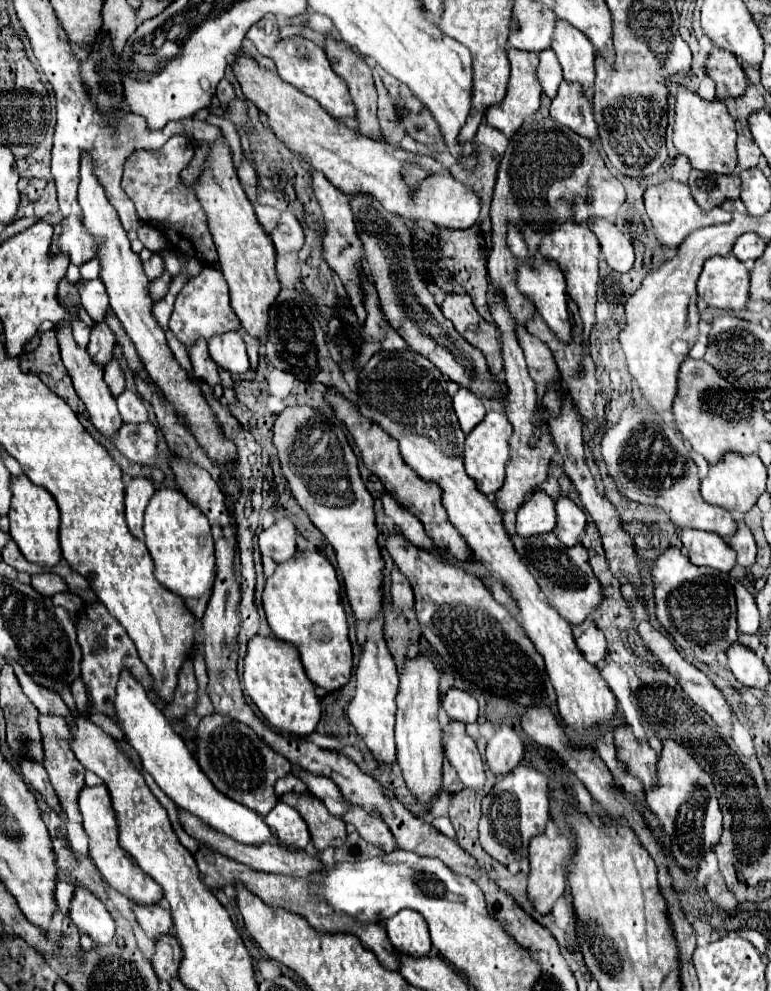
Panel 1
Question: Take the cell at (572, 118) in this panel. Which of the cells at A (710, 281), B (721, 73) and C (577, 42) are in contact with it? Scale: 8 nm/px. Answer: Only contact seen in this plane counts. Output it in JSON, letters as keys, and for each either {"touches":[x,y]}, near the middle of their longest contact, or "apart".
{"A":"apart","B":"apart","C":{"touches":[580,87]}}

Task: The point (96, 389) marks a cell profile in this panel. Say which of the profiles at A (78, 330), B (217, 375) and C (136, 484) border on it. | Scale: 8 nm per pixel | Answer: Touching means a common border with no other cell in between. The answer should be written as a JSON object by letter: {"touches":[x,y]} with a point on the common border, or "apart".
{"A":{"touches":[75,339]},"B":"apart","C":"apart"}

